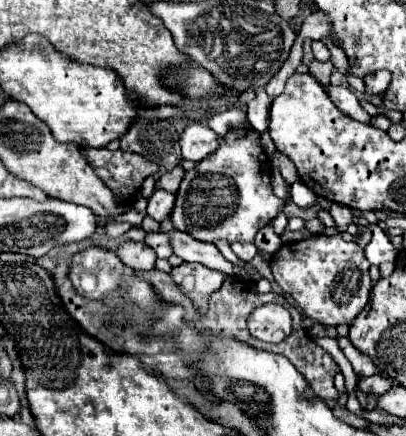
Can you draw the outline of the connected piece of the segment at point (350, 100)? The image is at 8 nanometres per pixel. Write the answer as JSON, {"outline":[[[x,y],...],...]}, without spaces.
{"outline":[[[329,84],[325,90],[327,90],[329,98],[333,100],[333,104],[335,104],[335,106],[337,106],[341,112],[345,112],[347,116],[355,118],[357,122],[369,124],[371,116],[369,116],[369,114],[363,110],[363,106],[361,106],[359,98],[355,96],[355,92],[353,92],[351,88],[343,88],[343,86],[331,86],[331,84]]]}

